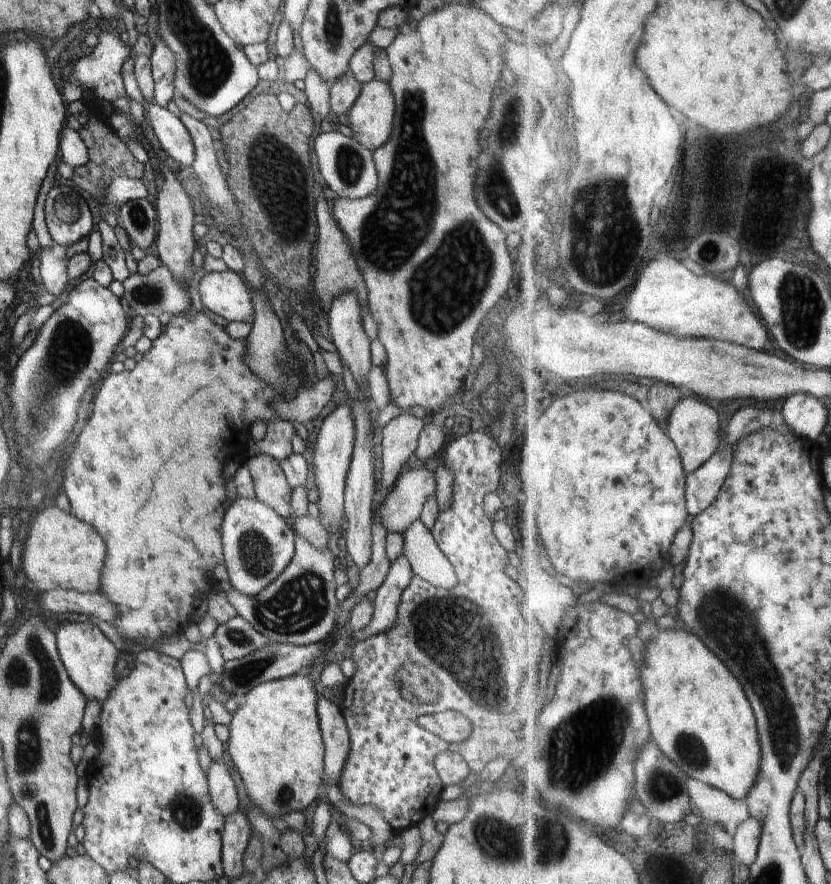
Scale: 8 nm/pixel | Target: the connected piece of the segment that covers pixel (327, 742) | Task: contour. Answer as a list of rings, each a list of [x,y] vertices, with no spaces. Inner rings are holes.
[[[320,691],[316,700],[318,726],[323,740],[324,774],[330,782],[337,784],[344,770],[344,762],[350,752],[350,735],[341,709],[328,700]]]

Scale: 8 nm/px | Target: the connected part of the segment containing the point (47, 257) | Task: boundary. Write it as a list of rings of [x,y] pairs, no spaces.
[[[54,243],[50,248],[40,249],[40,276],[45,292],[60,295],[66,284],[68,284],[68,274],[66,274],[66,264],[68,264],[68,250],[65,246]]]

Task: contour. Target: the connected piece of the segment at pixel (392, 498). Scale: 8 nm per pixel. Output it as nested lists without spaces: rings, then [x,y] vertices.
[[[423,466],[402,472],[373,515],[380,518],[387,533],[402,534],[419,518],[426,498],[435,492],[434,472],[426,470]]]

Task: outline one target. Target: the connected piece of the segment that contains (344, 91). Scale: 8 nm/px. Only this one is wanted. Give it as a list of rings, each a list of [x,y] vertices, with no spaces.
[[[350,70],[330,84],[330,108],[336,116],[344,116],[349,112],[360,96],[362,85]]]

